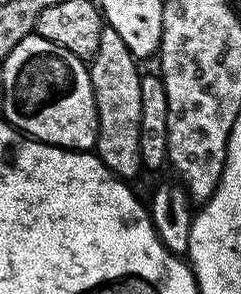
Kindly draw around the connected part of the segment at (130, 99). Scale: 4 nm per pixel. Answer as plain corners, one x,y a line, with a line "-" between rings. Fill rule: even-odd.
108,24
102,25
99,32
99,48
88,63
89,79
97,105
97,144
95,153
103,160
103,164
122,180
133,180
137,173
142,173
139,156
139,84
142,71
137,70
138,59
123,44
119,32

